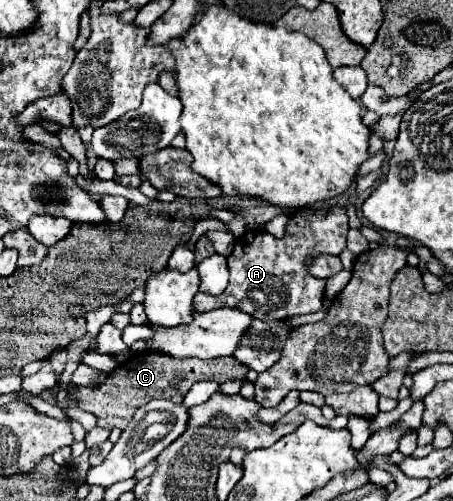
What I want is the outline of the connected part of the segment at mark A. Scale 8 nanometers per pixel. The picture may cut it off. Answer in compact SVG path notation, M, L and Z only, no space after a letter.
M327 204L327 214L319 214L317 208L307 208L289 218L285 236L275 238L267 232L253 230L235 240L235 250L229 256L229 286L223 294L211 296L197 292L193 298L195 312L209 312L215 308L237 308L247 298L247 314L259 320L285 320L293 314L319 312L323 308L325 280L311 276L307 260L319 254L339 256L345 250L347 240L347 212L343 206Z

